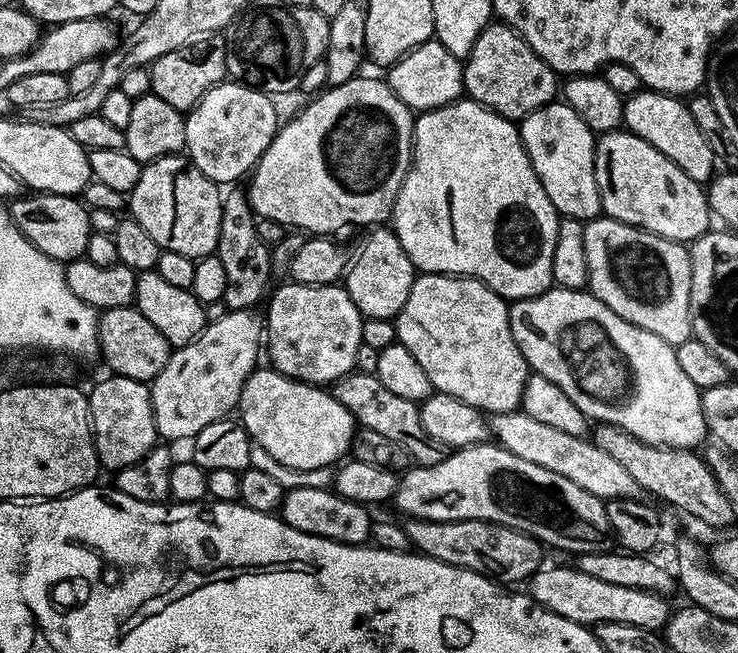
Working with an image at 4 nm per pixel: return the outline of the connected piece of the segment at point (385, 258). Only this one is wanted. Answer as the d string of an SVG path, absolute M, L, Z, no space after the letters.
M376 226L364 240L356 261L348 268L348 277L342 280L343 287L348 289L354 306L358 306L361 316L365 318L386 318L392 320L406 306L406 298L410 298L410 286L415 282L418 269L410 262L406 250L402 250L402 242L398 242L395 231L388 226Z

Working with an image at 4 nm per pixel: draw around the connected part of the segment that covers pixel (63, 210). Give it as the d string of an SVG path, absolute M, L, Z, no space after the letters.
M53 192L24 194L13 199L10 204L12 221L18 230L42 254L61 262L81 259L88 251L88 239L92 237L92 227L88 208L77 197L63 196Z

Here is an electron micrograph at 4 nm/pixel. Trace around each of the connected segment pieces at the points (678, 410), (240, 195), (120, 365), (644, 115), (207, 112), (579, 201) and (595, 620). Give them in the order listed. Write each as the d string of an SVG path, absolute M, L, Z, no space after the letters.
M553 286L547 292L537 296L531 296L525 300L511 301L508 317L510 318L510 330L514 334L514 342L518 346L518 350L524 355L524 360L528 363L529 369L535 375L550 378L550 382L554 382L554 386L558 386L558 390L562 390L562 394L566 394L566 398L570 398L570 402L574 402L574 406L578 406L578 410L582 410L582 414L587 416L589 421L596 424L618 426L622 430L626 430L626 434L638 438L642 442L664 444L667 448L695 449L696 443L702 438L705 439L704 415L700 405L701 389L697 388L694 382L690 382L690 378L686 378L682 366L678 366L675 347L662 338L658 338L658 334L650 334L650 330L642 330L638 326L626 322L626 318L618 318L618 314L614 314L614 310L610 310L610 306L603 304L597 296L592 295L591 291Z
M243 191L232 192L223 197L222 226L220 241L216 252L226 266L226 290L223 305L225 309L245 307L252 292L269 291L268 279L272 276L272 256L269 245L265 244L256 229L257 215L248 204L247 195Z
M134 306L103 309L96 321L96 329L100 340L99 355L102 360L104 356L115 375L151 382L160 373L162 366L166 366L170 355L166 338L162 338L162 334L158 334L152 323L142 318L142 314Z
M641 90L624 102L623 127L638 138L650 142L654 150L666 154L670 162L677 164L694 182L702 186L711 181L716 168L716 152L712 149L709 133L698 130L694 114L690 114L687 103L679 96L668 96L665 92Z
M225 82L214 86L201 100L198 101L187 113L184 129L186 130L186 142L184 143L186 155L206 178L213 180L215 184L227 186L235 180L240 180L249 175L255 169L260 156L270 146L272 137L278 131L276 124L276 108L272 105L273 97L266 92L259 92L248 84L239 82Z
M553 102L544 108L531 112L519 121L520 137L524 148L528 151L530 162L534 166L534 174L542 182L542 190L546 190L546 198L556 207L561 217L570 220L587 222L601 215L600 195L594 178L594 140L588 136L555 136L552 132L589 131L586 122L574 114L569 104Z
M567 566L567 568L541 567L530 577L531 584L530 595L536 603L562 618L570 618L570 622L578 622L585 626L595 626L602 622L630 622L630 626L660 630L667 624L670 615L669 597L667 595L658 592L647 592L644 589L631 589L630 586L616 586L611 582L602 582L601 579L594 578L591 574L584 574L582 570L573 566Z

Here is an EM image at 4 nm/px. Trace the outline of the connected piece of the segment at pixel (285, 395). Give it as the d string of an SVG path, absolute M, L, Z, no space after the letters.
M271 366L257 367L248 375L248 380L242 386L238 419L252 437L253 444L262 446L270 458L278 458L282 466L290 466L294 470L332 468L349 455L352 438L358 431L350 410L346 410L346 406L342 406L331 391L314 384L303 384L300 380L290 380Z

